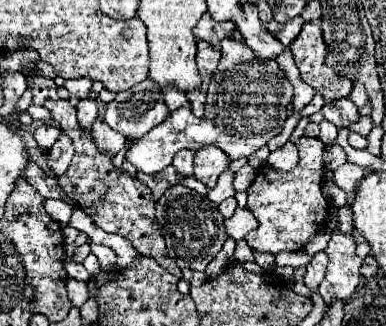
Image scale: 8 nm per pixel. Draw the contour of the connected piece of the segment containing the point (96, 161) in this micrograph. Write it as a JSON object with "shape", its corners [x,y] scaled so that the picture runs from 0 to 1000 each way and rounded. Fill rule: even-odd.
{"shape":[[[70,196],[54,221],[70,233],[75,270],[85,270],[85,319],[106,319],[106,325],[127,331],[137,362],[153,374],[163,411],[174,411],[194,442],[194,479],[189,479],[174,528],[148,546],[153,571],[210,632],[210,644],[225,663],[241,669],[241,681],[262,706],[324,724],[360,779],[396,791],[433,834],[469,853],[469,822],[433,779],[412,687],[402,675],[402,620],[391,613],[386,577],[376,564],[365,564],[350,540],[334,540],[324,521],[303,521],[288,503],[288,479],[272,466],[256,466],[246,454],[241,417],[205,393],[205,374],[194,356],[194,325],[184,325],[179,307],[158,307],[148,294],[148,258],[132,239],[101,233],[91,215],[91,196]],[[251,552],[272,552],[272,564],[251,571]]]}

